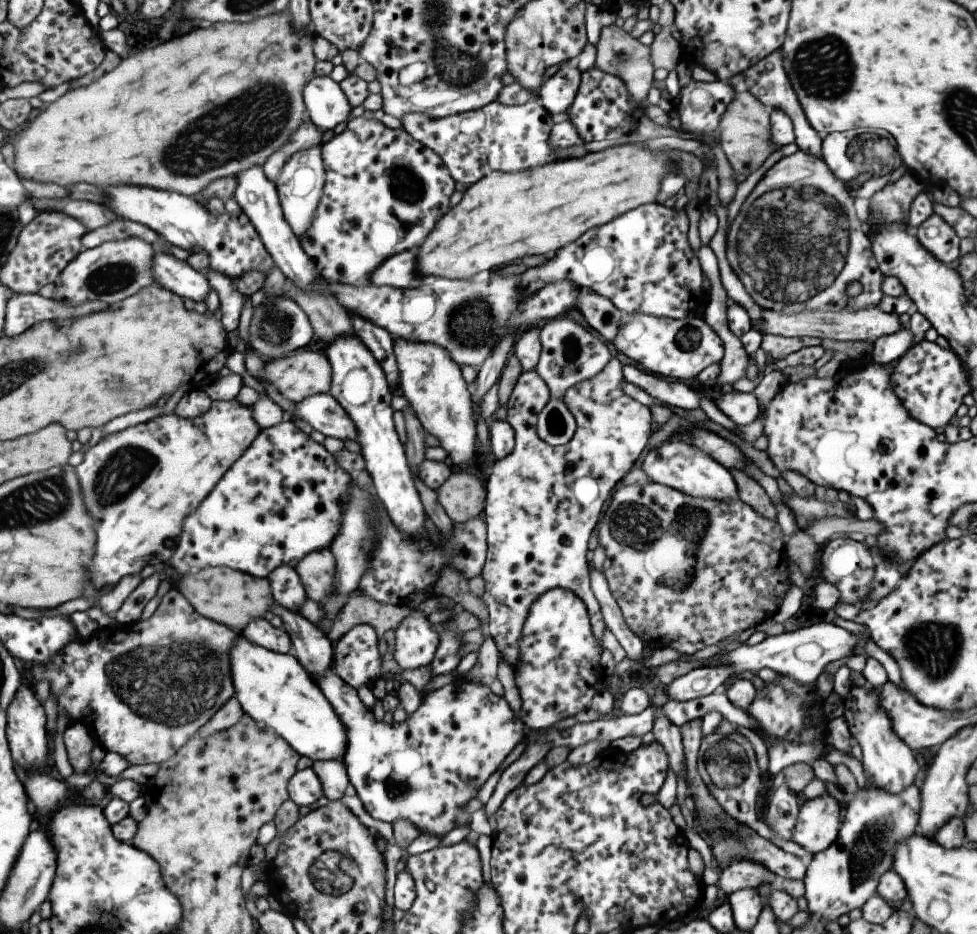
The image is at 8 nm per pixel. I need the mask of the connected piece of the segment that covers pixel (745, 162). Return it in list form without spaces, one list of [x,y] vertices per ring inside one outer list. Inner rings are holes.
[[[739,88],[735,92],[735,97],[727,106],[718,126],[720,144],[735,172],[746,176],[752,174],[766,162],[768,156],[778,150],[771,139],[771,111],[771,107],[762,104],[750,91]]]

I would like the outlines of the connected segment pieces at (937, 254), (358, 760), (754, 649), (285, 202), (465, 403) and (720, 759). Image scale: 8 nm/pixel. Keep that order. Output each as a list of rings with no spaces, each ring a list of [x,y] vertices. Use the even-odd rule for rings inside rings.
[[[932,213],[919,227],[916,238],[936,260],[945,265],[960,257],[961,239],[954,229],[936,213]]]
[[[332,668],[328,669],[322,677],[316,680],[317,685],[320,687],[320,690],[324,693],[324,696],[328,699],[328,702],[332,705],[332,708],[336,711],[336,714],[339,716],[340,722],[345,726],[347,734],[347,747],[345,750],[345,755],[342,760],[345,763],[345,767],[349,776],[350,788],[353,793],[358,795],[358,798],[362,801],[364,810],[374,818],[374,820],[382,820],[382,822],[390,822],[394,824],[396,821],[403,819],[404,821],[410,821],[416,828],[424,835],[432,835],[433,837],[444,836],[450,830],[458,828],[458,826],[469,826],[471,821],[471,814],[467,814],[464,811],[464,808],[468,806],[468,802],[472,798],[478,796],[478,791],[482,788],[482,785],[490,778],[491,774],[498,771],[500,765],[506,757],[520,742],[526,740],[526,745],[532,744],[532,742],[539,742],[543,745],[546,744],[552,747],[566,747],[569,751],[578,748],[579,746],[585,745],[590,741],[606,741],[608,745],[611,742],[614,742],[616,739],[623,739],[624,737],[642,737],[646,732],[650,732],[654,726],[654,721],[657,719],[657,710],[654,707],[648,706],[646,710],[643,710],[640,714],[637,715],[624,715],[618,714],[616,717],[610,717],[606,719],[598,719],[597,721],[592,721],[589,723],[577,723],[574,726],[566,729],[556,729],[552,727],[546,731],[541,732],[537,735],[532,730],[528,730],[527,726],[520,720],[517,719],[513,708],[508,704],[508,701],[503,696],[498,696],[490,690],[489,686],[477,685],[475,682],[470,682],[466,678],[454,679],[450,684],[446,684],[440,689],[432,691],[423,696],[421,699],[420,706],[418,709],[411,715],[407,715],[406,720],[401,723],[394,721],[391,724],[386,723],[385,721],[379,721],[374,717],[372,709],[365,707],[363,702],[358,696],[357,690],[350,686],[347,682],[344,682]]]
[[[822,621],[797,631],[766,637],[754,646],[741,645],[734,651],[722,656],[718,661],[707,665],[729,664],[734,675],[742,672],[758,672],[761,668],[771,668],[780,675],[788,675],[802,686],[812,685],[823,672],[824,667],[834,660],[846,660],[852,655],[867,652],[862,639],[832,621]]]
[[[322,144],[302,149],[295,152],[290,160],[282,167],[278,180],[275,180],[280,204],[284,213],[284,218],[292,227],[297,239],[305,235],[306,230],[315,217],[315,210],[320,202],[320,195],[324,186],[324,161],[322,156]]]
[[[394,338],[393,353],[399,368],[398,392],[408,400],[425,431],[440,440],[442,448],[447,450],[448,463],[455,466],[468,462],[477,455],[474,444],[477,423],[473,417],[472,390],[464,380],[459,364],[448,350],[434,343]]]
[[[717,732],[707,734],[702,740],[698,751],[698,770],[701,779],[718,804],[740,824],[746,825],[761,837],[772,841],[787,853],[798,856],[808,855],[805,848],[792,840],[784,840],[776,836],[766,822],[759,818],[757,805],[758,794],[763,787],[762,773],[756,762],[756,754],[749,739],[739,732],[723,735]]]

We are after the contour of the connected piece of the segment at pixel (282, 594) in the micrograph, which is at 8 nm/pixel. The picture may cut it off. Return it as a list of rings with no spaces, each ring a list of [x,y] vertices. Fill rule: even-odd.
[[[288,565],[279,566],[269,574],[268,580],[274,602],[286,610],[301,614],[300,608],[308,598],[296,569]]]

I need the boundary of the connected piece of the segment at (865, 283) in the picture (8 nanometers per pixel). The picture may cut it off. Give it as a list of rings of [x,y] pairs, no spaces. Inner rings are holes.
[[[798,149],[794,154],[782,157],[767,170],[746,200],[744,200],[737,216],[732,221],[730,230],[727,232],[727,245],[725,251],[732,270],[740,279],[740,282],[742,282],[744,288],[746,288],[748,294],[763,309],[772,309],[779,313],[796,313],[799,311],[839,311],[852,307],[855,311],[858,309],[879,306],[881,298],[885,295],[881,289],[884,274],[878,268],[876,259],[874,258],[871,240],[863,228],[863,222],[856,218],[854,197],[850,196],[846,188],[846,183],[840,180],[820,157],[810,154],[808,151],[801,151]],[[851,282],[860,282],[863,288],[862,292],[853,299],[850,299],[846,294],[847,284]]]

